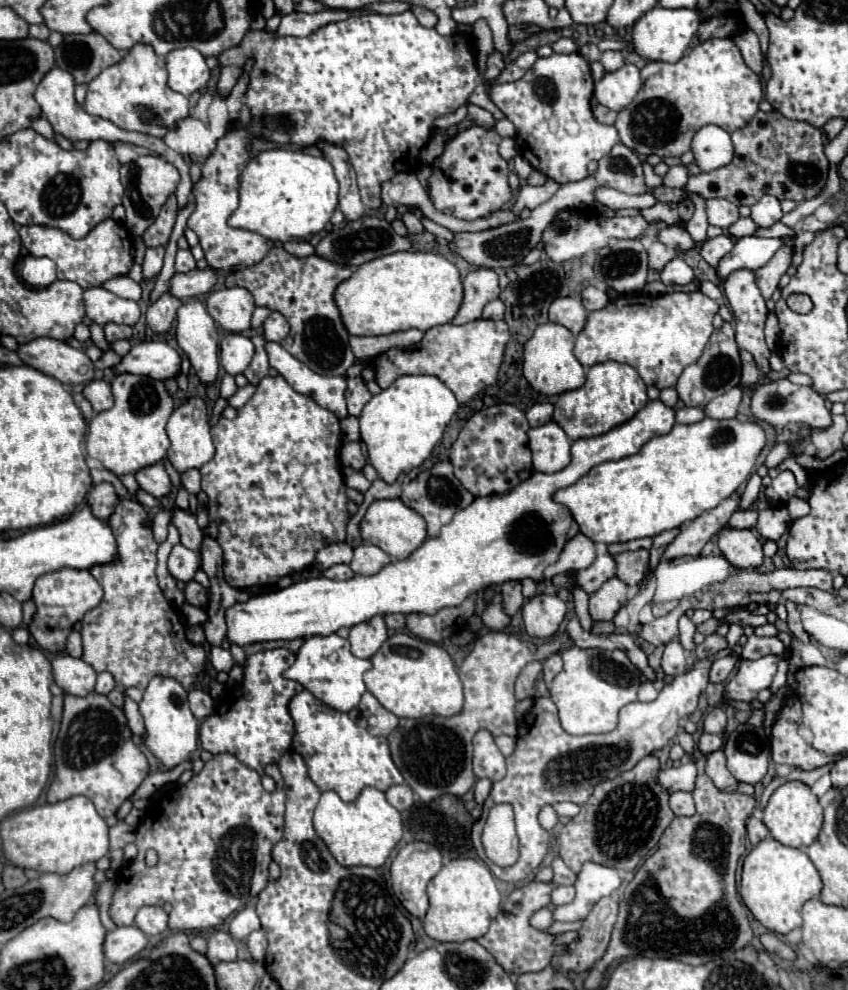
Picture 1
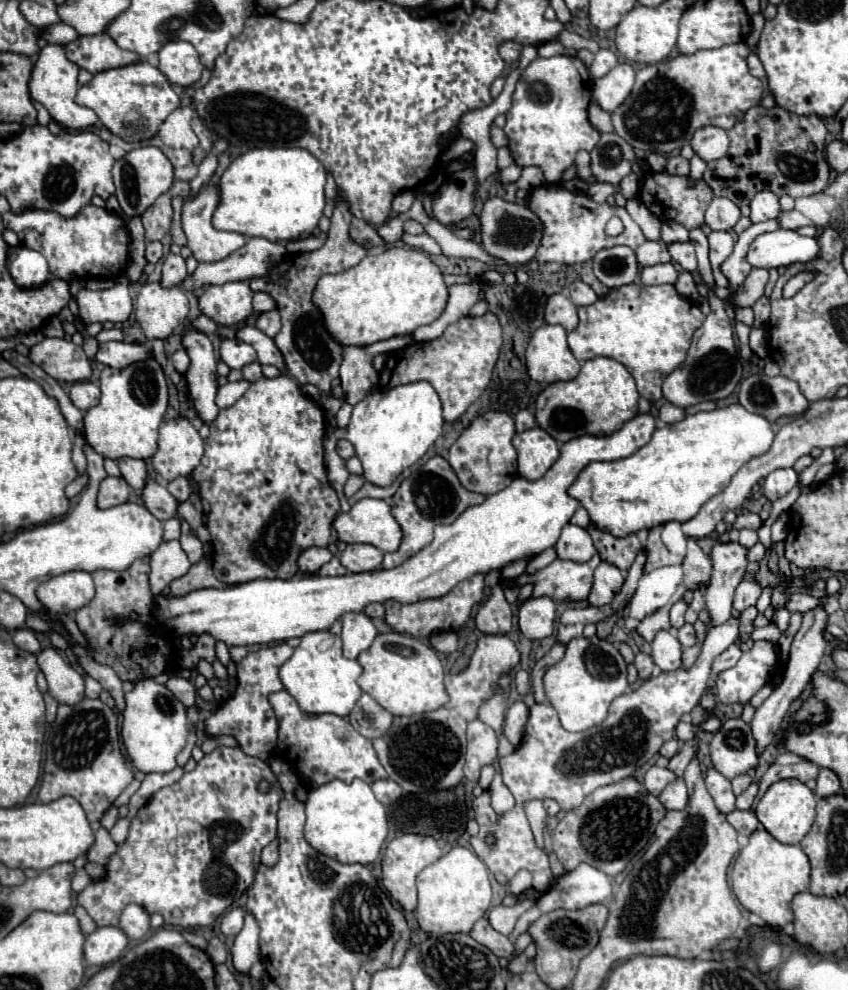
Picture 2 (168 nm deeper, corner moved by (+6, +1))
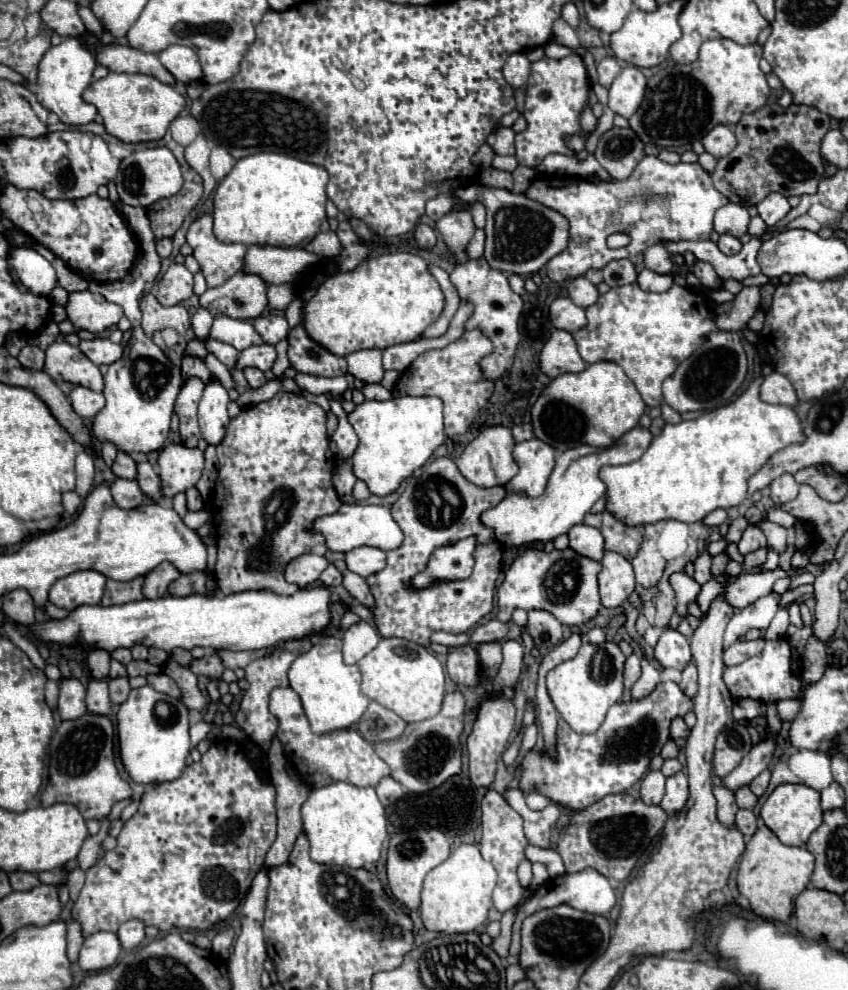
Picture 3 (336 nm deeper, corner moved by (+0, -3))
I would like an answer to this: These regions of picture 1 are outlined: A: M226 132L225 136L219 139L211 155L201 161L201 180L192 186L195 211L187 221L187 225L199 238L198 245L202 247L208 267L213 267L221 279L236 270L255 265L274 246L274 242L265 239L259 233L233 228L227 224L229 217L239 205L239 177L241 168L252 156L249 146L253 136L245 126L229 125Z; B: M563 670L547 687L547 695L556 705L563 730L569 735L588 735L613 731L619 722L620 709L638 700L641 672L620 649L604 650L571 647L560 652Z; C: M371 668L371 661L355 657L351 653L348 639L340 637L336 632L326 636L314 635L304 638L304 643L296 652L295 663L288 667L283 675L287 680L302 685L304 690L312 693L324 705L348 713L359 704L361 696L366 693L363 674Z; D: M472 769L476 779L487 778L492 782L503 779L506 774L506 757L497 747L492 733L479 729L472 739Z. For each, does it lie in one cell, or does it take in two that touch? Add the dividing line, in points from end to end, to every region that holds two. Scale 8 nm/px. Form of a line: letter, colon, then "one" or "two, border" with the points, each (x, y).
A: one
B: one
C: one
D: one

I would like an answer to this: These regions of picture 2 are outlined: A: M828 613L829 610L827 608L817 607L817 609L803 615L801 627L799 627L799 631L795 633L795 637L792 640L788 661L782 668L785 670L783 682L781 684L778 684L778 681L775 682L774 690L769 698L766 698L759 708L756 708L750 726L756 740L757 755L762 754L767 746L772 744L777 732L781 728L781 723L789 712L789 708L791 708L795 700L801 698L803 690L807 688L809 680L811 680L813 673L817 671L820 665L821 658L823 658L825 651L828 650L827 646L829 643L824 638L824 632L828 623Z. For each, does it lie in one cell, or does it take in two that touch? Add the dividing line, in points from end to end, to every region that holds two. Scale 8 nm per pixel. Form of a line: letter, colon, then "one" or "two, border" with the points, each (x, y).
A: one

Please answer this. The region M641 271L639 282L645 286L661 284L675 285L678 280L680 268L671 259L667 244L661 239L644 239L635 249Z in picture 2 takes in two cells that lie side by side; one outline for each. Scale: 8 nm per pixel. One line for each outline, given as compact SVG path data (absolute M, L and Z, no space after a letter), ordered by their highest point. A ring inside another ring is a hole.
M645 238L643 244L635 249L635 253L641 268L673 262L667 244L661 239L652 241Z
M674 262L655 264L654 266L642 267L639 282L645 286L656 286L661 284L675 285L678 280L680 268Z

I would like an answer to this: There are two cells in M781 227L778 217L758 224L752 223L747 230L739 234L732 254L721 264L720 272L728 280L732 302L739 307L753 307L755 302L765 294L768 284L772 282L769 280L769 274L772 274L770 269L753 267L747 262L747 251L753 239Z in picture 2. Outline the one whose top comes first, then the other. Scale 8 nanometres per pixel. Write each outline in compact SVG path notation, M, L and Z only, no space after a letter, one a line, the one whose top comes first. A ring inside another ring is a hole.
M777 217L765 222L759 222L758 224L752 223L747 230L739 234L732 254L728 256L727 260L723 261L720 268L720 272L728 280L728 289L731 297L733 297L734 292L737 292L742 287L743 281L745 281L747 275L753 269L753 266L746 259L747 251L753 243L753 239L756 236L773 232L781 227L780 220Z
M753 267L743 281L742 287L734 292L732 302L739 307L753 307L755 302L765 294L768 284L772 282L769 280L769 274L772 274L770 269Z

